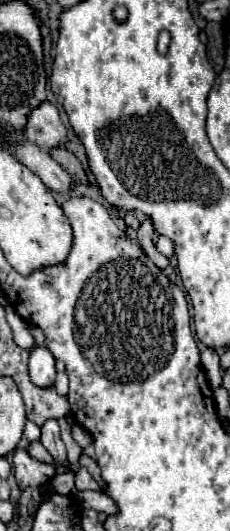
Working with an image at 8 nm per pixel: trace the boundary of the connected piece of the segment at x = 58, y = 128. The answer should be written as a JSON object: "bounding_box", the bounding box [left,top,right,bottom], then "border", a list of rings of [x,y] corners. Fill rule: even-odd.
{"bounding_box":[24,102,68,152],"border":[[[44,102],[44,106],[36,108],[30,114],[28,126],[24,130],[24,138],[46,152],[68,142],[66,126],[62,124],[58,108],[52,102]]]}

